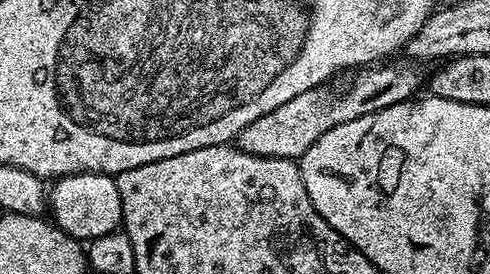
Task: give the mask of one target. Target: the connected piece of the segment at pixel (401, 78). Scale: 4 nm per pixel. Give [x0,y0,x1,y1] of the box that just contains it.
[235,61,422,161]

